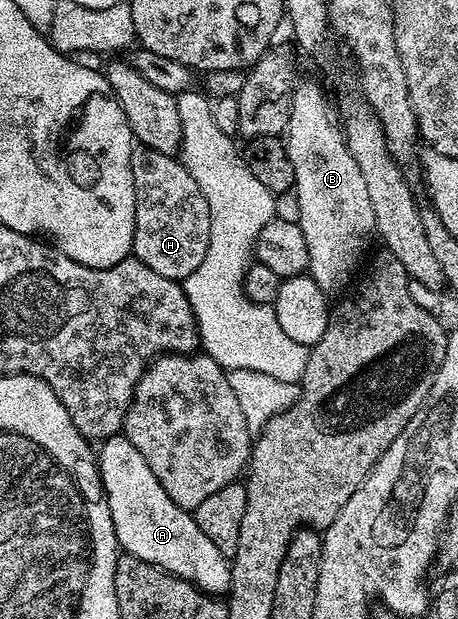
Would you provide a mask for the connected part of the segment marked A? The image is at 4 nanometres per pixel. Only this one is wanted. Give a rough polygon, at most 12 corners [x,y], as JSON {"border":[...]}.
{"border":[[122,434],[98,448],[117,545],[223,597],[232,566]]}

